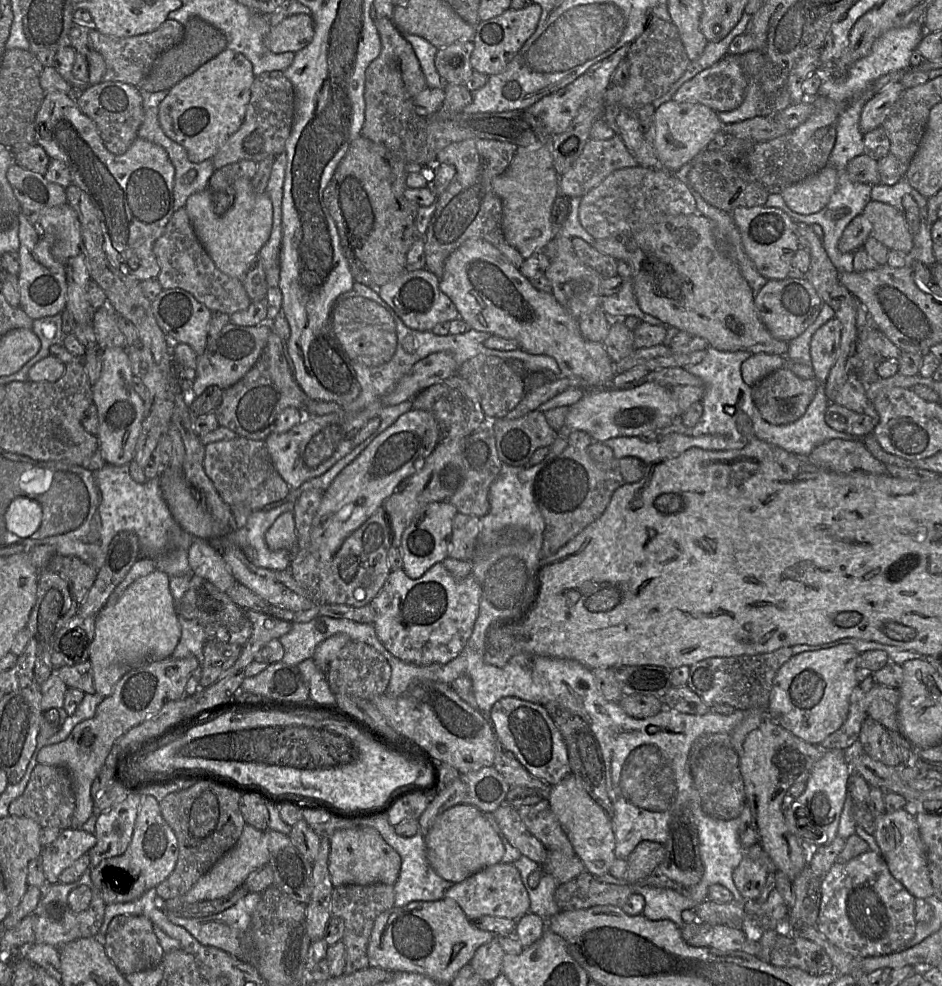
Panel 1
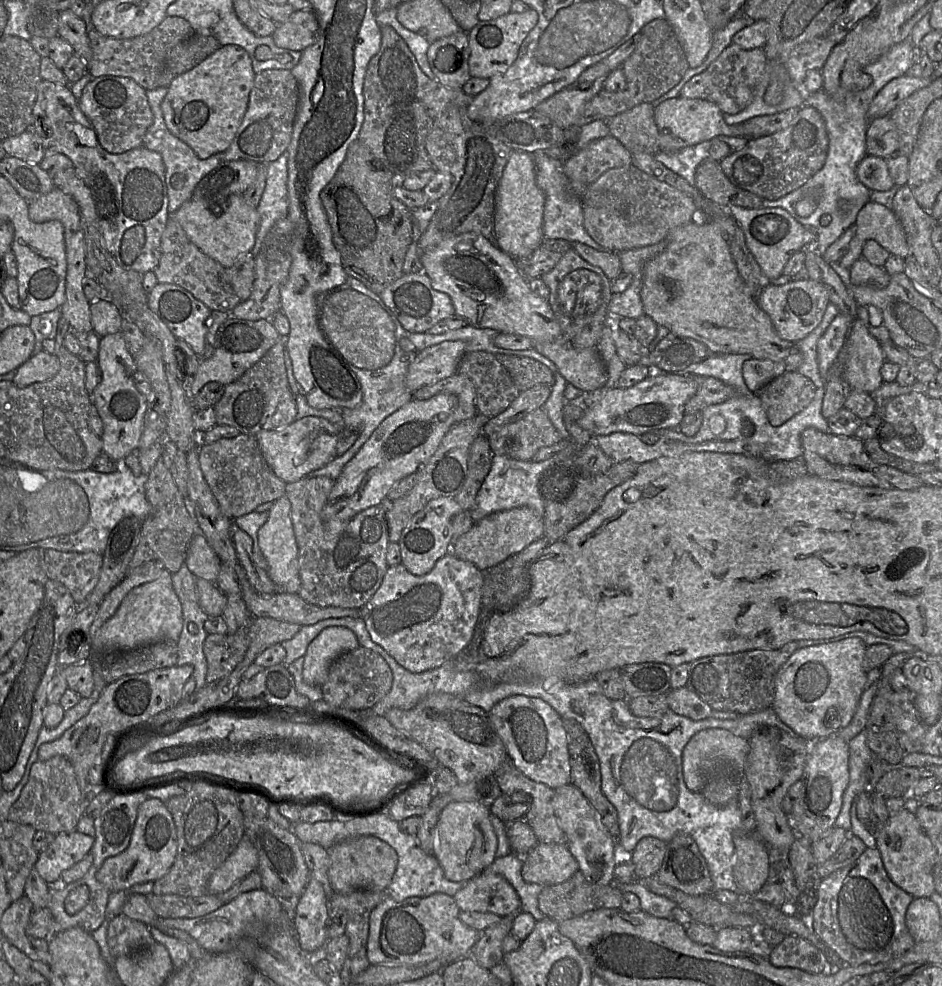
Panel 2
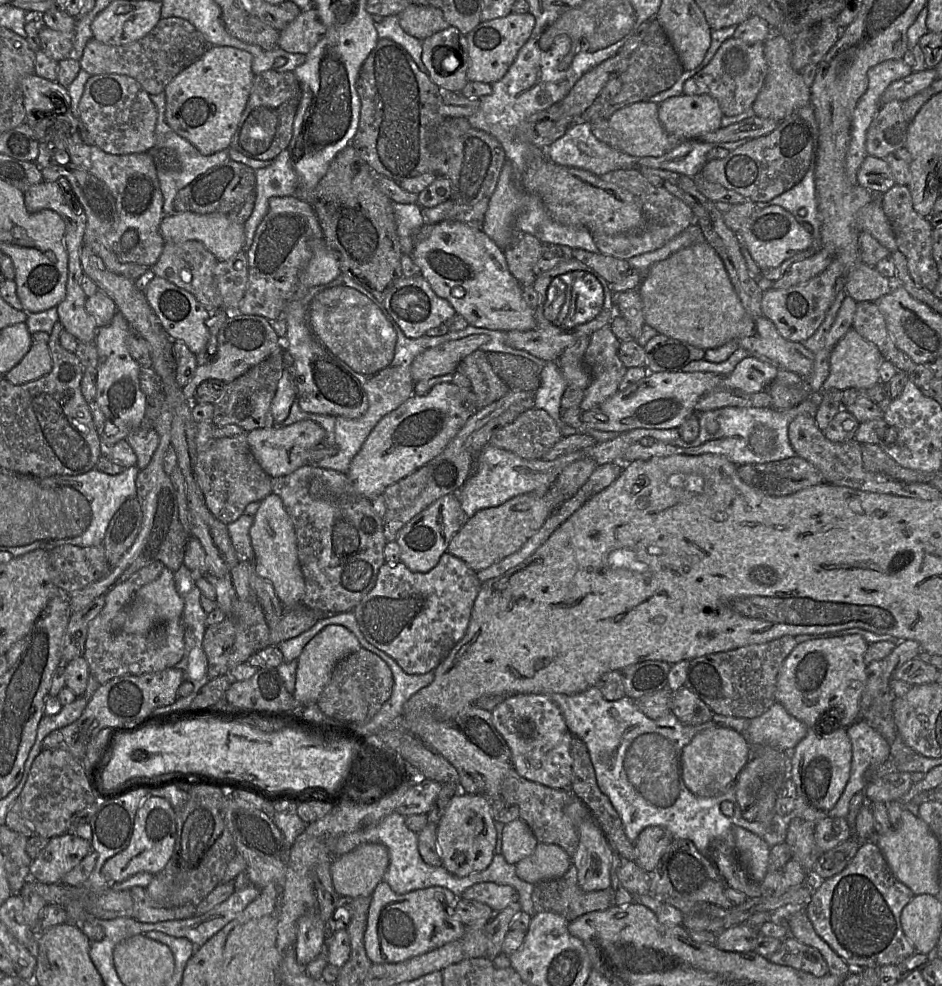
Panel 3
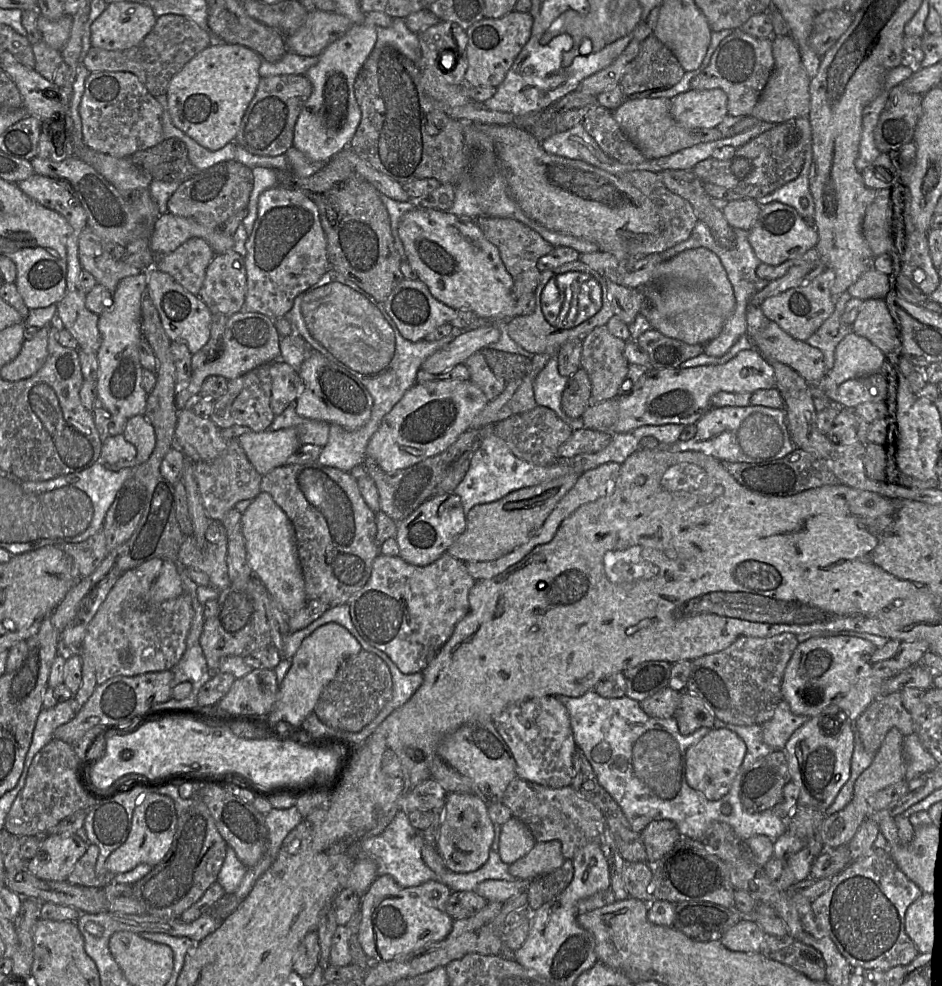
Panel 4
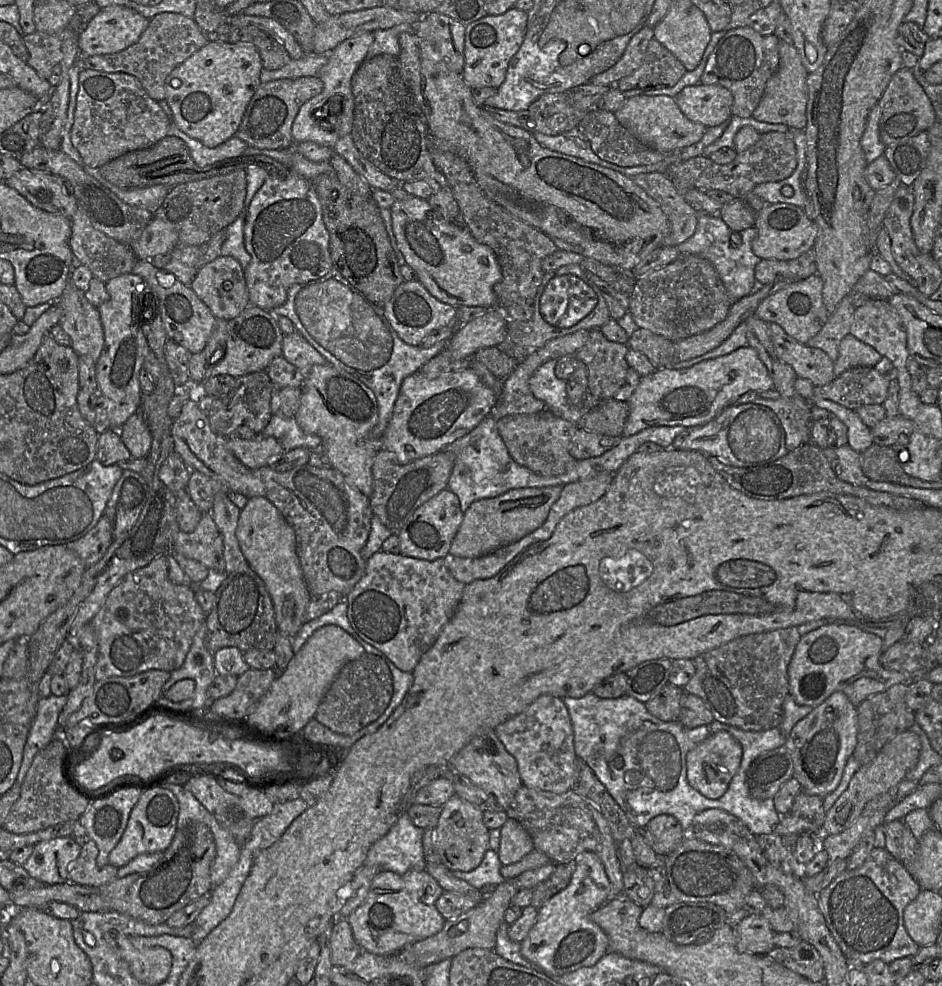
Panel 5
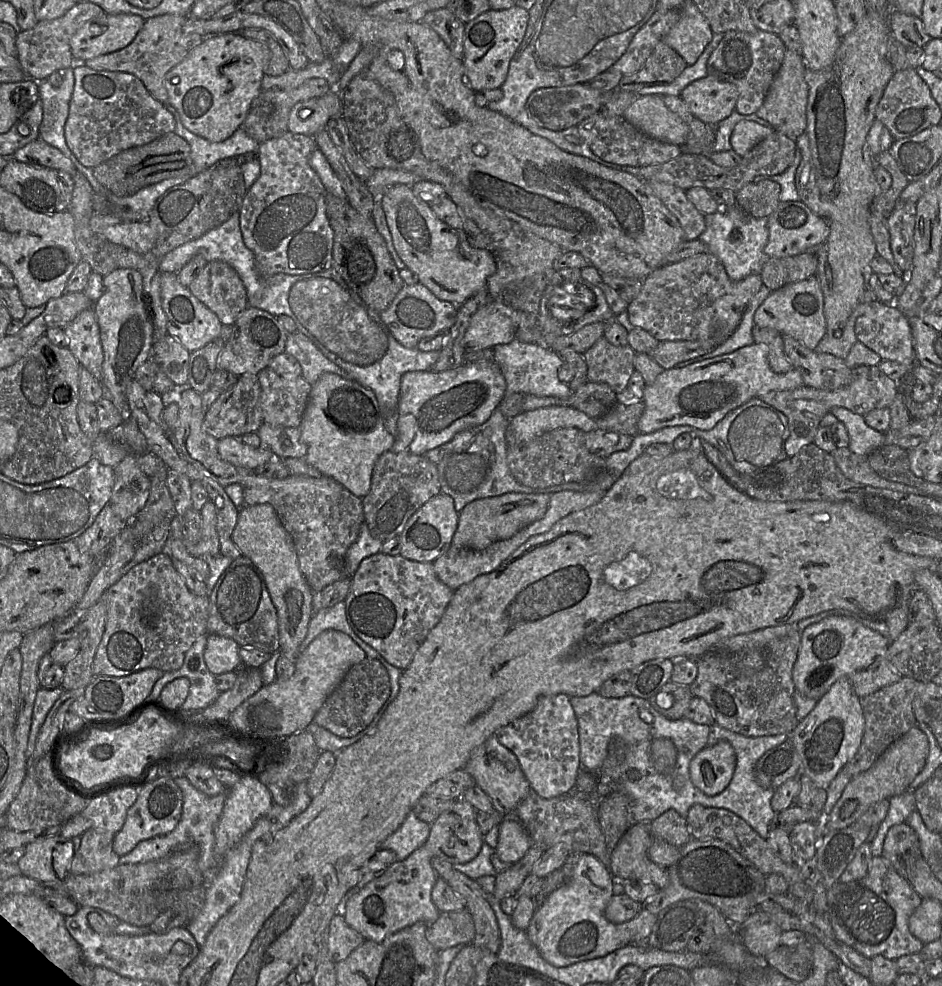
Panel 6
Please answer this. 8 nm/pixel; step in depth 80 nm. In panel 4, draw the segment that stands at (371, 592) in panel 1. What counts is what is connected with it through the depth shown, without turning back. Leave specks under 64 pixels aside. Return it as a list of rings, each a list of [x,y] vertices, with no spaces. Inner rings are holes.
[[[318,462],[284,465],[262,475],[260,489],[271,495],[294,527],[307,600],[319,600],[329,607],[348,603],[350,597],[368,582],[373,561],[381,553],[376,544],[375,513],[361,495],[356,479],[348,472]]]

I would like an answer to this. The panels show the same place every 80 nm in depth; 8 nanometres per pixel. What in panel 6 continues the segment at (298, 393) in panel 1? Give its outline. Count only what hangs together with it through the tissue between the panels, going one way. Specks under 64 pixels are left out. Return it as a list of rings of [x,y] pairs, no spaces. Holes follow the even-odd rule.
[[[243,374],[234,385],[220,393],[205,411],[203,429],[216,439],[229,436],[241,437],[247,433],[257,432],[264,423],[260,407],[260,392],[257,374]]]

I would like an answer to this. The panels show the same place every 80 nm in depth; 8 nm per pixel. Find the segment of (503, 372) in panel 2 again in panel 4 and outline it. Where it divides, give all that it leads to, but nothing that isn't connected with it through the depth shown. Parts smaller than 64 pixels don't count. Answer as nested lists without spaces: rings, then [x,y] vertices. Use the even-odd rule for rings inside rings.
[[[480,351],[471,355],[464,364],[469,370],[470,381],[485,394],[489,402],[505,390],[507,383],[492,372]]]

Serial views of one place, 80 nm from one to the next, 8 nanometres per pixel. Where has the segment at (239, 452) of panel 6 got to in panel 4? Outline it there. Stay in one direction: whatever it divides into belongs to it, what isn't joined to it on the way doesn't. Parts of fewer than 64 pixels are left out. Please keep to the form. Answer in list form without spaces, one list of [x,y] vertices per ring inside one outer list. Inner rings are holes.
[[[294,428],[250,431],[237,439],[249,461],[261,475],[286,465],[288,458],[302,446]]]

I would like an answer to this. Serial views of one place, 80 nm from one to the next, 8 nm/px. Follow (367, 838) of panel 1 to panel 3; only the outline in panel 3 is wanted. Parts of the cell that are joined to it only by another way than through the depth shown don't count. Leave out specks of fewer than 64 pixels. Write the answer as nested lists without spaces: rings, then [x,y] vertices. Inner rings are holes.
[[[374,843],[362,844],[346,854],[334,857],[330,873],[335,891],[340,897],[371,897],[377,885],[384,880],[389,861],[388,849]]]

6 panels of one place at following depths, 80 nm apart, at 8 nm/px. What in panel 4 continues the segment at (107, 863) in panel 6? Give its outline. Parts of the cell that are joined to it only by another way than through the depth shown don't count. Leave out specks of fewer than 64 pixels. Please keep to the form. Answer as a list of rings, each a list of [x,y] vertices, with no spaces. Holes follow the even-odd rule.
[[[89,844],[84,855],[76,862],[68,874],[66,881],[74,885],[95,888],[104,888],[111,884],[114,874],[107,871],[98,876],[95,873],[98,855],[99,848],[94,844]]]

